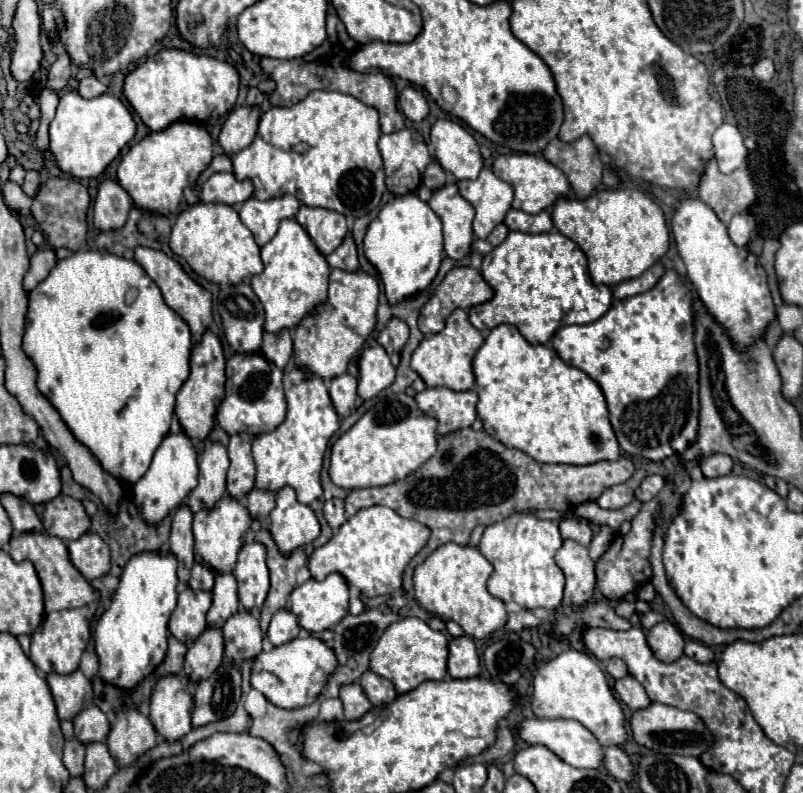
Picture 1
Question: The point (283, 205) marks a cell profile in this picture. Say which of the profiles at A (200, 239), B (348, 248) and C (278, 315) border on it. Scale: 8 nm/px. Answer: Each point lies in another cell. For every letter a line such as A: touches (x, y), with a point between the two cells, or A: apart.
A: touches (247, 227)
B: apart
C: touches (276, 229)

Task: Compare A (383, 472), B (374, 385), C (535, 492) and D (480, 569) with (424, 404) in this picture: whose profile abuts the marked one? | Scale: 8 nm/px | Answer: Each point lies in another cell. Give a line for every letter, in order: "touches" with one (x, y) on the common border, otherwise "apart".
A: touches (426, 415)
B: apart
C: touches (454, 431)
D: apart

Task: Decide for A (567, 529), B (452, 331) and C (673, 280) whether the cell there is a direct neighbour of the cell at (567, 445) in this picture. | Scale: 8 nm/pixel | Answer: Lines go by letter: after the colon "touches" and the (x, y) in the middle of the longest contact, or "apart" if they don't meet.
A: apart
B: touches (471, 362)
C: touches (597, 385)

